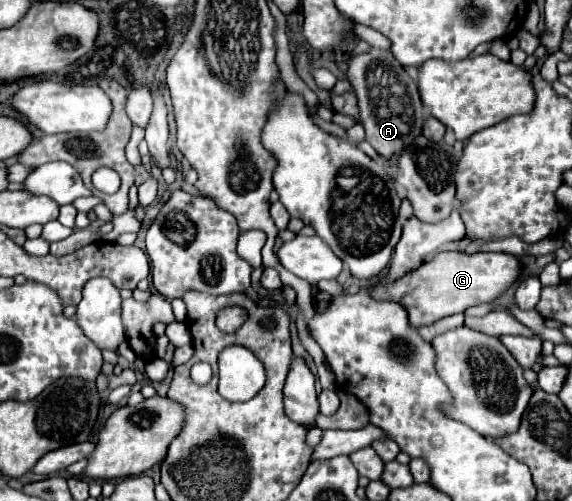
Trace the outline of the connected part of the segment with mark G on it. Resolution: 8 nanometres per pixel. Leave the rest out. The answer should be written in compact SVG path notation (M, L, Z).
M439 252L431 262L425 262L419 270L405 274L405 278L397 280L397 286L375 286L373 296L377 300L391 298L403 304L409 312L409 322L413 326L431 324L439 318L465 312L471 306L493 302L507 288L511 288L521 274L521 264L513 254L505 252Z

